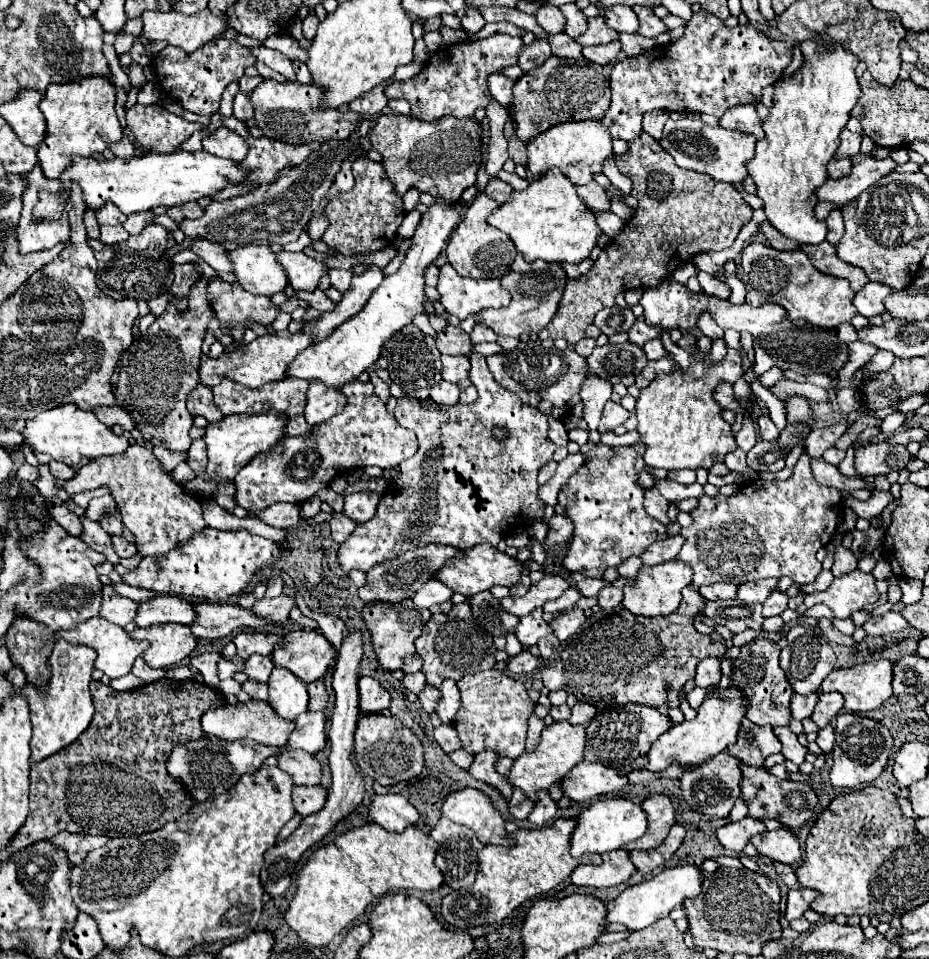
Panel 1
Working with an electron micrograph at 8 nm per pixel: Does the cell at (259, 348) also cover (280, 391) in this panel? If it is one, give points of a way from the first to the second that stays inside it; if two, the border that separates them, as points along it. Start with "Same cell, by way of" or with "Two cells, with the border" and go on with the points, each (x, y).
Two cells, with the border (234, 381), (244, 387), (257, 389), (287, 377)

